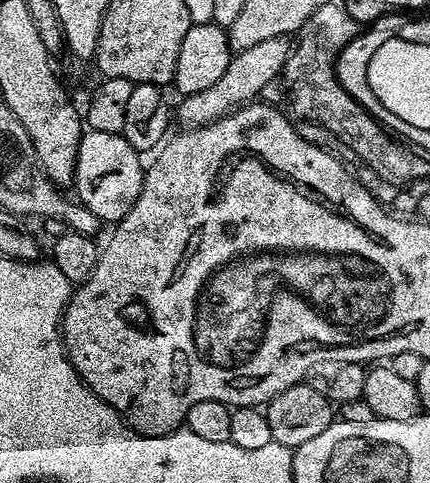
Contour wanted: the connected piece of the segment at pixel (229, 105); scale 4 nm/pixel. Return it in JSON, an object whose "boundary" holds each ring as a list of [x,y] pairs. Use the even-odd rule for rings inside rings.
{"boundary":[[[277,36],[259,42],[257,46],[251,46],[249,50],[233,53],[228,70],[224,70],[220,82],[212,82],[212,86],[208,86],[208,90],[191,96],[182,96],[179,99],[178,112],[176,108],[177,123],[179,120],[182,126],[210,124],[222,116],[227,116],[235,108],[258,98],[265,85],[281,77],[286,59],[290,57],[291,47],[291,41],[287,37]]]}

